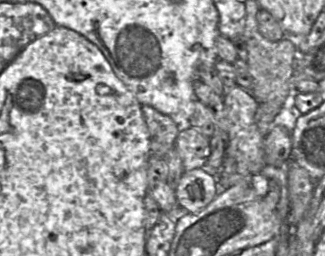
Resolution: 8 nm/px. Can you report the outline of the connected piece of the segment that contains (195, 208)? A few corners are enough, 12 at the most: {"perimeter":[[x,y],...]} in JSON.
{"perimeter":[[206,169],[184,171],[176,189],[185,213],[198,213],[219,193]]}

